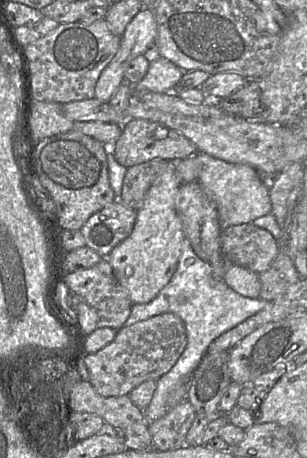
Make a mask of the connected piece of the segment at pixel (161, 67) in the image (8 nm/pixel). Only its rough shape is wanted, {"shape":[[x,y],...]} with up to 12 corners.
{"shape":[[144,54],[150,65],[133,85],[135,93],[170,93],[184,71],[159,57]]}

